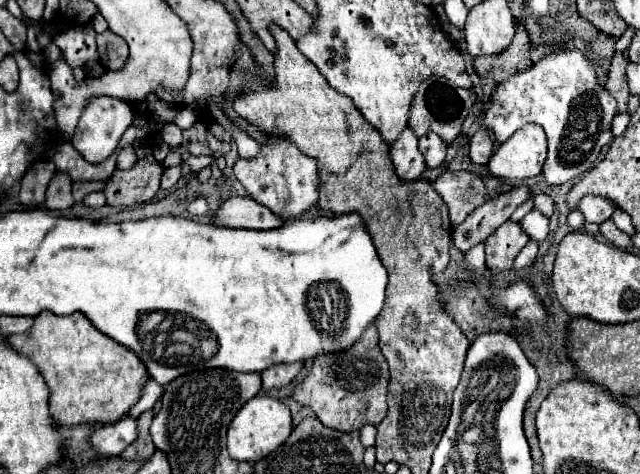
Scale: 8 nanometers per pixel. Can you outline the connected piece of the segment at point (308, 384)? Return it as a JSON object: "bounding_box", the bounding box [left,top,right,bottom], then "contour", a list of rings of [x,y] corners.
{"bounding_box":[292,324,388,432],"contour":[[[368,324],[364,334],[344,352],[316,356],[306,378],[294,386],[292,398],[300,406],[312,408],[318,420],[328,428],[352,432],[358,430],[358,424],[380,424],[384,420],[388,378],[388,362],[378,348],[376,326]]]}

